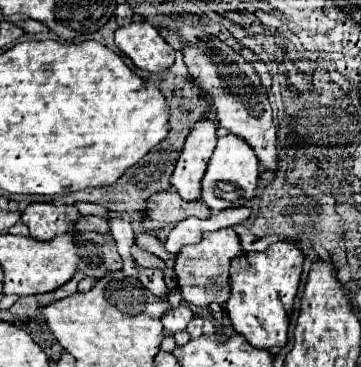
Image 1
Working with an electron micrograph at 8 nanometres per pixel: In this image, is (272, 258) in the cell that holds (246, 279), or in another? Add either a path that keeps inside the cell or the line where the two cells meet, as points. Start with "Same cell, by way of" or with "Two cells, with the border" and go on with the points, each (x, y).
Same cell, by way of (265, 275)

